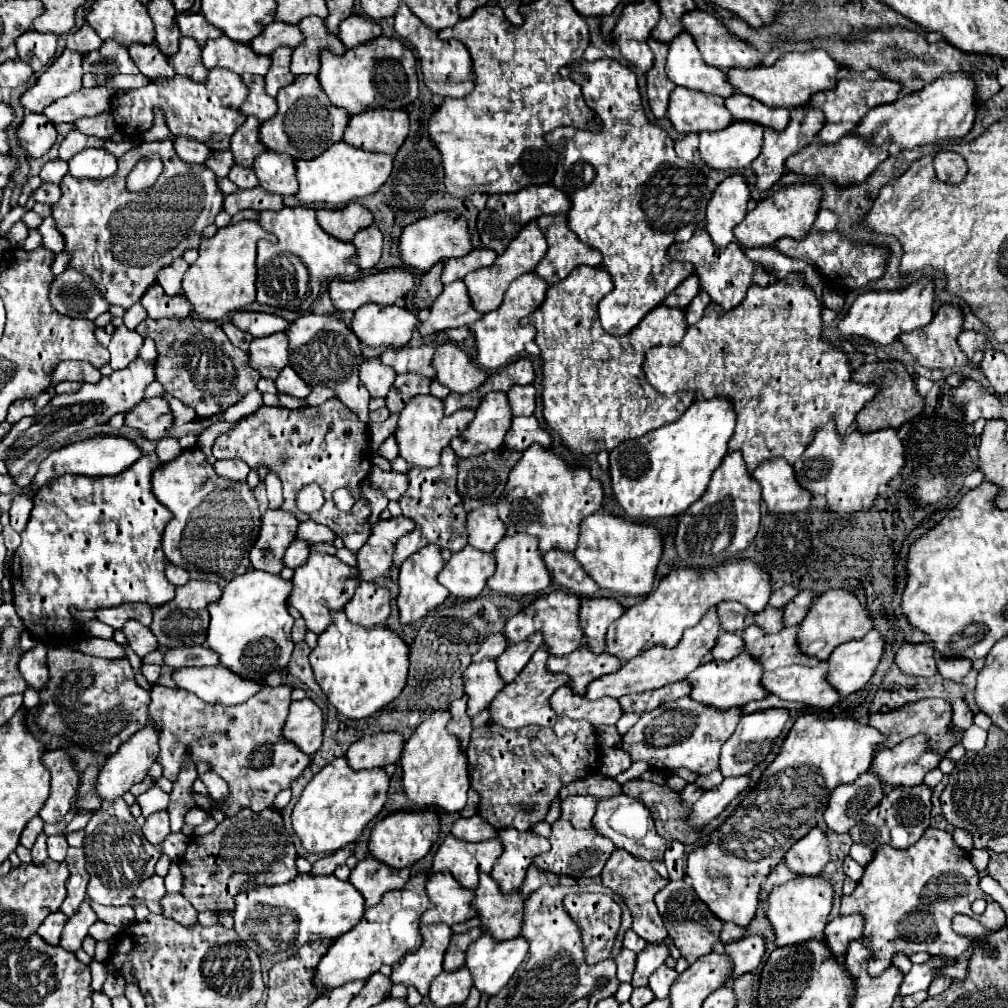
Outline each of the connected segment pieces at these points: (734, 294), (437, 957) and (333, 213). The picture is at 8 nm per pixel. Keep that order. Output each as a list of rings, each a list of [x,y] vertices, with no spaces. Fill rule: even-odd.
[[[698,227],[690,241],[674,243],[670,247],[670,255],[672,255],[672,259],[694,263],[696,275],[700,277],[702,291],[710,293],[712,301],[716,301],[718,305],[722,305],[726,309],[732,309],[738,303],[742,303],[750,285],[768,285],[770,283],[770,273],[760,263],[750,261],[744,255],[744,251],[738,247],[738,243],[730,243],[728,247],[714,247],[714,243],[710,243],[710,235],[706,235],[704,227]]]
[[[424,925],[422,937],[424,941],[414,953],[404,955],[402,961],[392,965],[390,979],[394,983],[404,983],[406,987],[414,985],[420,995],[426,995],[432,979],[442,973],[442,959],[452,937],[452,927]]]
[[[348,203],[342,209],[318,209],[316,215],[320,227],[340,241],[352,241],[360,229],[374,223],[374,215],[358,203]]]

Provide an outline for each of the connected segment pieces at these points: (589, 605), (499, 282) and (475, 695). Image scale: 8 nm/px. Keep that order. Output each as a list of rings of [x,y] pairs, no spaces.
[[[584,599],[580,609],[580,619],[586,625],[586,637],[588,647],[596,655],[600,655],[606,649],[606,629],[612,621],[616,621],[624,613],[624,607],[616,599]]]
[[[530,221],[526,227],[522,227],[522,231],[516,235],[516,239],[510,241],[510,245],[506,247],[506,251],[496,257],[494,265],[490,265],[486,269],[478,269],[478,271],[466,275],[464,283],[468,285],[468,291],[470,291],[474,309],[480,311],[480,313],[488,313],[488,311],[500,307],[500,303],[504,299],[504,293],[506,293],[508,285],[512,283],[512,279],[516,279],[516,277],[520,277],[524,273],[534,271],[536,265],[540,263],[540,259],[546,255],[546,249],[548,249],[546,237],[538,229],[538,223],[536,221]]]
[[[484,659],[482,663],[470,663],[470,667],[464,671],[464,691],[470,697],[468,715],[474,717],[484,707],[488,707],[504,685],[506,683],[500,677],[494,659]]]

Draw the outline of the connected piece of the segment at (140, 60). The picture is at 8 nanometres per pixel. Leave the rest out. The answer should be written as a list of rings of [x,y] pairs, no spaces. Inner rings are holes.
[[[134,43],[134,45],[128,47],[128,51],[130,51],[132,61],[140,69],[140,73],[144,73],[146,77],[150,77],[152,81],[176,75],[174,67],[170,67],[168,57],[162,55],[162,51],[160,51],[160,47],[156,43],[150,43],[150,45]]]

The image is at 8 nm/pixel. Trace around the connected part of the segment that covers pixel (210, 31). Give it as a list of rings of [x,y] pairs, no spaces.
[[[180,13],[178,15],[178,27],[180,27],[182,35],[196,39],[200,47],[204,47],[208,37],[220,37],[222,35],[218,29],[208,25],[200,13]]]

